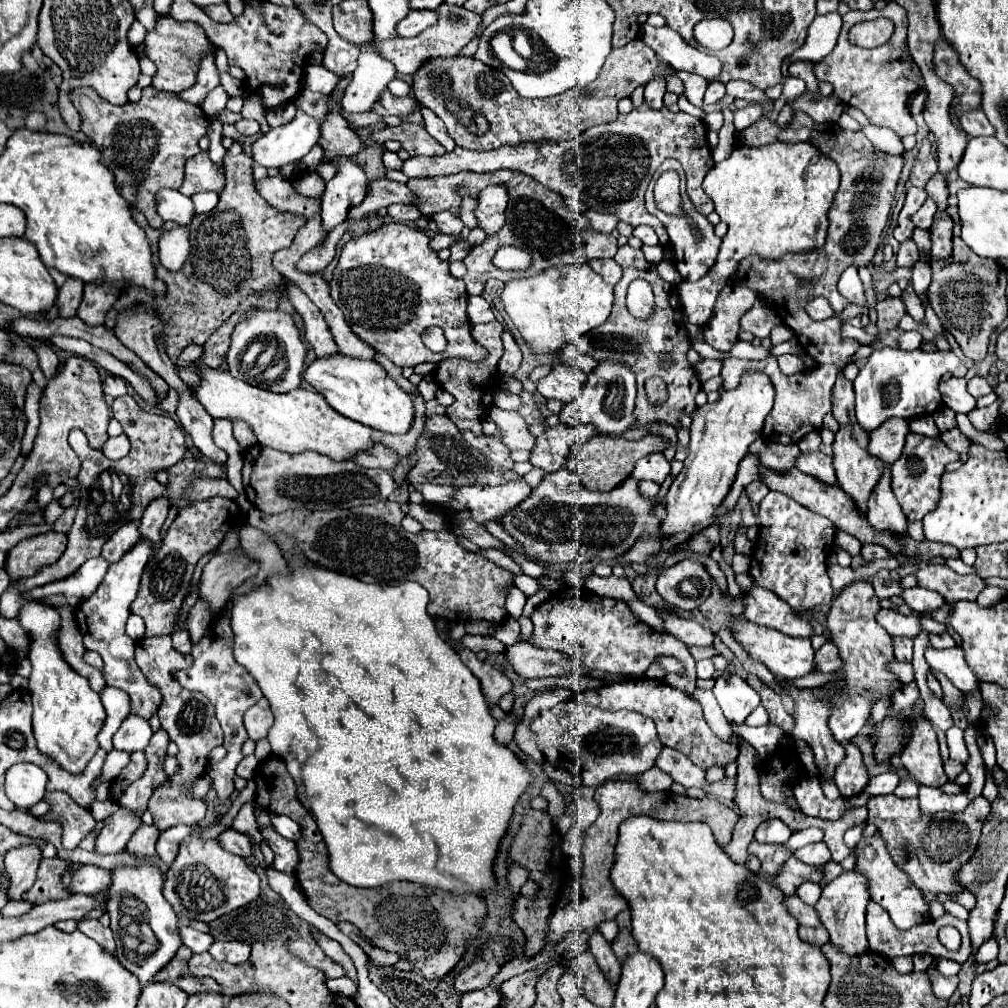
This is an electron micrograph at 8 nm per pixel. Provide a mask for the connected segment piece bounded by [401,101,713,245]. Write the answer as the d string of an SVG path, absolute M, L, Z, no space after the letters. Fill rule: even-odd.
M645 101L641 107L633 109L627 115L619 115L615 121L597 125L587 129L585 133L577 135L569 141L543 141L535 149L529 147L529 143L519 143L515 147L499 147L491 151L473 151L465 147L455 147L451 153L445 153L441 157L409 157L401 171L413 179L413 177L437 177L437 175L451 175L461 171L477 171L477 173L489 173L499 169L511 169L525 173L533 179L537 179L541 185L547 185L549 189L563 195L563 179L569 185L575 185L581 191L581 199L589 209L601 211L601 213L613 213L621 221L629 223L631 227L649 225L659 235L659 243L667 245L669 237L661 221L647 213L643 195L647 191L649 181L653 179L653 173L659 169L659 165L665 159L677 159L685 173L687 173L687 193L689 199L697 205L697 209L703 215L709 215L713 211L713 201L703 193L701 183L709 169L713 167L711 149L707 145L707 127L701 119L695 119L683 111L673 113L669 109L651 109Z

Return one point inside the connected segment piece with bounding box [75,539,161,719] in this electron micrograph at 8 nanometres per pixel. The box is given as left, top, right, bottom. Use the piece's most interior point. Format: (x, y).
(102, 617)

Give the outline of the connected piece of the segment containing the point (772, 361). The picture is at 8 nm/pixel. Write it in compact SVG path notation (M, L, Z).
M729 357L729 359L723 359L723 369L721 369L723 389L725 391L735 389L737 383L741 381L741 375L745 375L745 371L759 371L759 373L769 375L769 379L775 387L775 405L763 425L763 435L767 439L771 439L775 443L783 443L783 445L795 445L807 433L821 429L825 413L831 411L831 389L837 379L837 373L839 373L839 369L835 365L819 365L813 371L799 371L795 375L785 375L785 373L781 373L775 357L767 357L763 361L745 361L745 359Z

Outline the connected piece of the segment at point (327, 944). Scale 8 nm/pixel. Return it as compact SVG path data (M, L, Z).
M317 933L317 935L319 935L319 947L325 951L325 955L327 955L327 957L331 957L337 965L341 965L341 967L345 969L345 975L347 975L347 977L351 977L351 981L359 983L359 981L357 981L357 969L355 969L355 965L353 965L353 961L351 961L351 957L343 951L343 947L341 947L337 941L333 941L333 939L325 937L323 933Z

